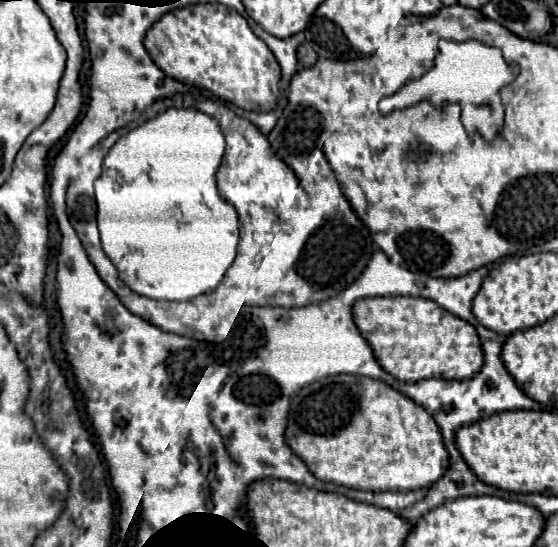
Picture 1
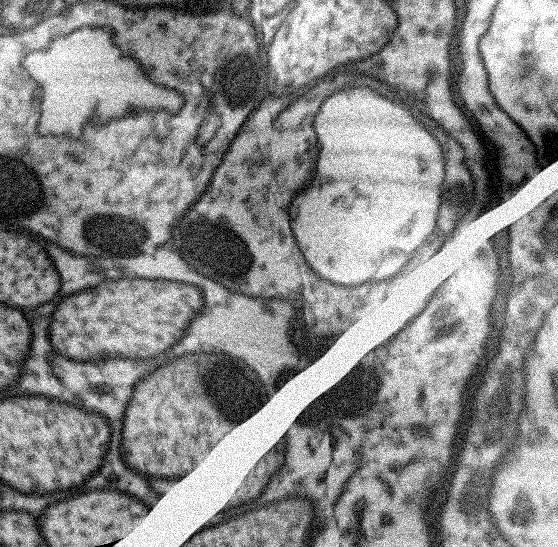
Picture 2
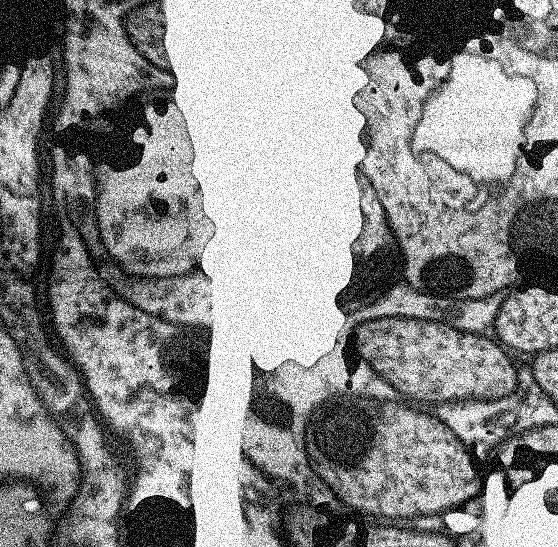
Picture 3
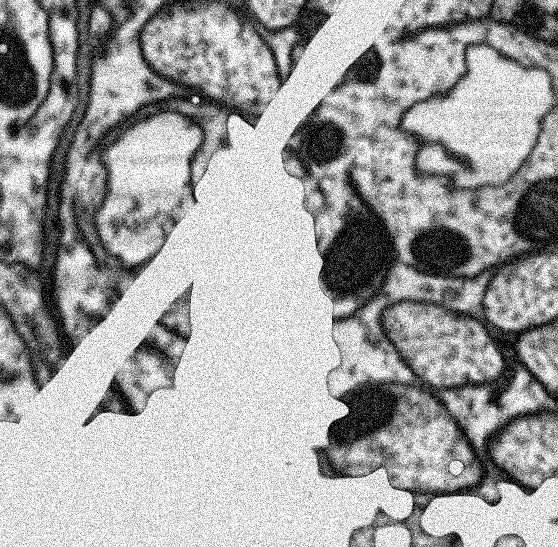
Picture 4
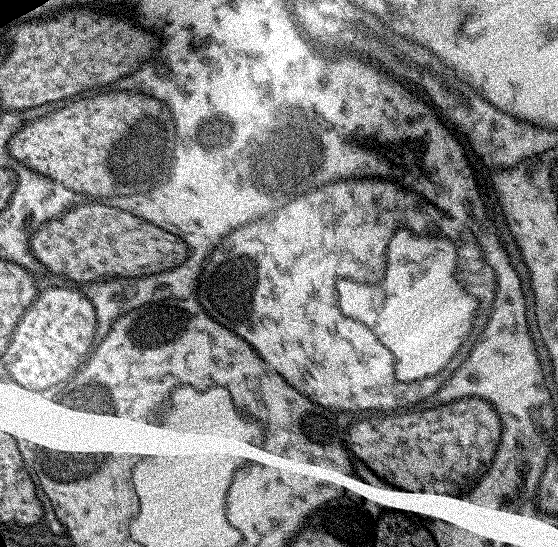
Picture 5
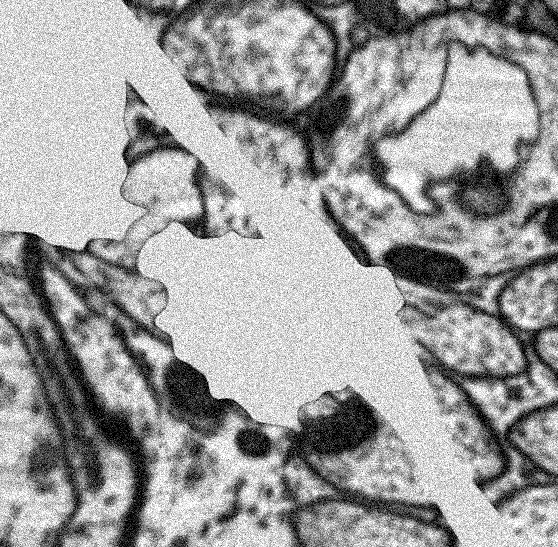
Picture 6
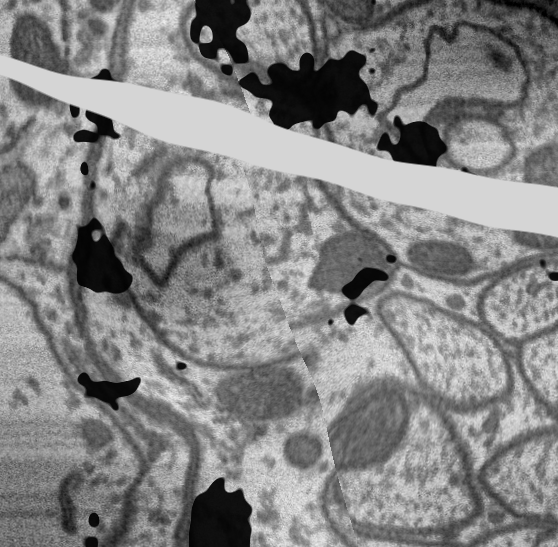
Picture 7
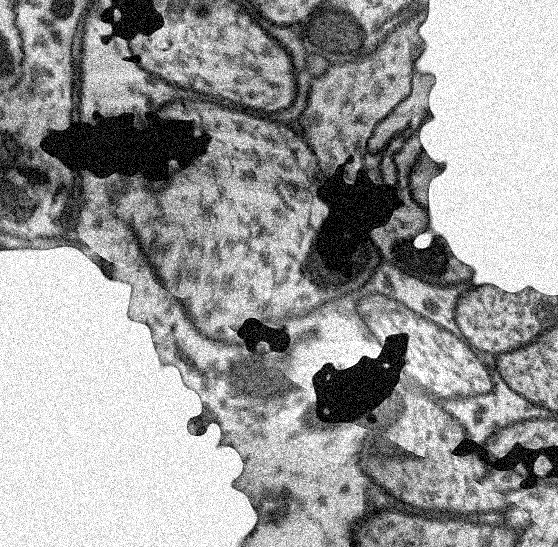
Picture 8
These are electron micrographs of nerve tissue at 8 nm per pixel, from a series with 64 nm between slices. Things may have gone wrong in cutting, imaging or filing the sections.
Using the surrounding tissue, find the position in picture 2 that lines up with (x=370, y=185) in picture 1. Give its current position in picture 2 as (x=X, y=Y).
(x=179, y=185)

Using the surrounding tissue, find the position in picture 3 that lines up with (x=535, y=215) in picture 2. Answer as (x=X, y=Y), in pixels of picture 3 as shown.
(x=13, y=212)

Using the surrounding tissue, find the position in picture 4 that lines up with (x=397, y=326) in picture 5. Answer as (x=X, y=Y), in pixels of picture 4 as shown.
(x=171, y=181)

